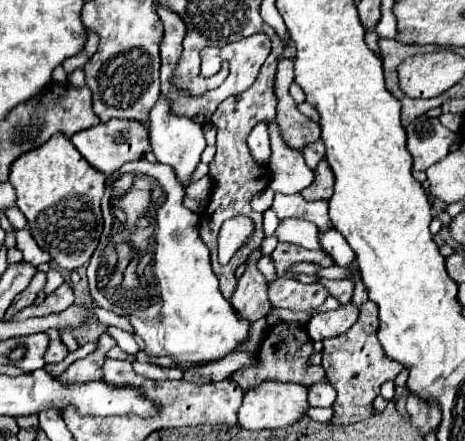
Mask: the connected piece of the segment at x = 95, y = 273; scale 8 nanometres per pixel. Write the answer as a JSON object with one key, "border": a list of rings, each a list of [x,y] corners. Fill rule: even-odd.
{"border":[[[141,159],[135,163],[125,163],[121,169],[117,169],[117,173],[111,173],[107,177],[105,195],[101,201],[105,227],[103,227],[101,243],[87,265],[87,279],[89,279],[91,297],[95,299],[95,303],[99,307],[113,311],[117,315],[129,317],[135,333],[145,341],[143,351],[149,357],[171,357],[177,363],[181,363],[181,361],[183,363],[185,361],[189,361],[189,363],[213,363],[213,361],[227,357],[229,353],[233,353],[235,349],[239,349],[241,345],[245,345],[249,341],[251,321],[245,321],[241,317],[241,313],[221,295],[217,277],[215,277],[211,263],[209,263],[209,249],[205,247],[205,243],[199,237],[199,215],[183,207],[183,197],[185,197],[185,189],[177,181],[177,177],[175,177],[173,169],[169,169],[169,165],[149,163],[149,161]],[[127,183],[129,183],[129,189],[137,187],[137,183],[145,183],[145,189],[151,193],[151,197],[161,197],[161,201],[157,205],[153,205],[153,209],[151,209],[151,215],[157,221],[157,229],[153,233],[155,247],[153,247],[153,253],[145,253],[145,259],[143,259],[143,255],[135,253],[129,267],[123,271],[123,275],[113,275],[115,267],[105,265],[105,239],[113,237],[115,215],[105,217],[105,197],[127,195],[129,193]]]}

